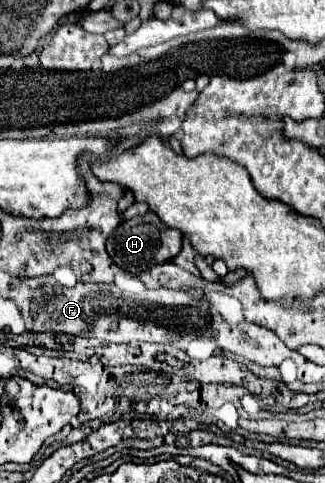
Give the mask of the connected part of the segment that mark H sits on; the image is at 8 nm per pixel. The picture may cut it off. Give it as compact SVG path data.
M152 211L146 215L134 217L130 221L122 221L120 227L108 237L108 243L106 243L108 255L114 259L114 263L118 263L122 269L126 269L132 275L138 275L160 263L170 261L176 253L180 253L180 247L182 247L182 233L178 229L166 227Z

